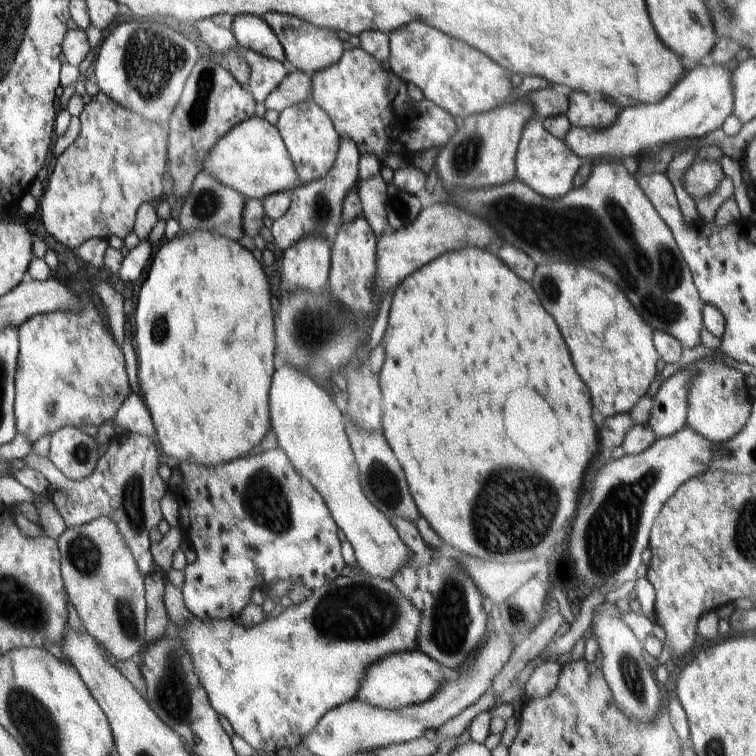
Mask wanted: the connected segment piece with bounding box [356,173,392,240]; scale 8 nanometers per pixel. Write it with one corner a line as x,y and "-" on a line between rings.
381,174
370,176
367,180
358,180
357,194
361,203
363,216
374,232
377,240
383,233
390,232
384,204
386,203
387,184

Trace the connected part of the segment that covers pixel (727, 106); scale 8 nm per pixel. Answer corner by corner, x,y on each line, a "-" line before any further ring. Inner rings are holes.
701,63
689,66
685,76
680,80
666,98
653,104
638,103
636,106
627,107
618,114
615,124
605,130
595,130
592,128
571,127
565,137
565,144
573,154
586,160
600,159
602,161
615,159
622,160
626,156
639,158
648,149
662,148
672,141
684,139
703,138
715,130
722,129
724,122
733,114
734,98
733,98
733,74
728,70
726,64
720,65
710,63
709,66

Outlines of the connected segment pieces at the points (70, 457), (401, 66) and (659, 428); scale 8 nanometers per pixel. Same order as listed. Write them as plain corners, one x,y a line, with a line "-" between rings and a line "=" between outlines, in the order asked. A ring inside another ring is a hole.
63,427
51,435
47,458
66,479
80,481
93,474
99,455
94,437
76,427
=
421,21
400,26
388,36
391,72
406,86
414,84
425,100
446,110
452,117
466,119
472,114
496,109
512,98
514,87
510,74
466,42
=
691,364
665,380
653,398
647,426
656,439
676,434
685,426

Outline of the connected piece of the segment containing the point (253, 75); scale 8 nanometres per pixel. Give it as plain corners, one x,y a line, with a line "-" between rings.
245,51
244,56
250,68
249,92
256,103
265,103
267,95
289,73
277,61
269,60
253,51

